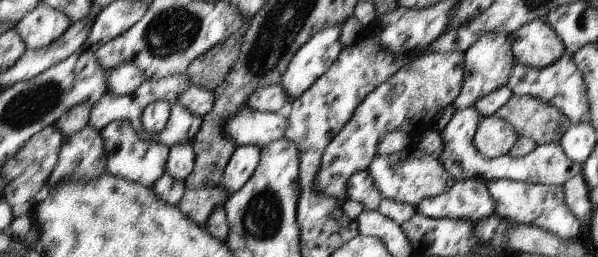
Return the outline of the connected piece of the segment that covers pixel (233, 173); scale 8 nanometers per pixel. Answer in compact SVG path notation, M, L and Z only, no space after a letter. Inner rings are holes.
M255 145L236 148L220 182L221 188L224 188L229 196L241 190L253 176L260 159L260 152L261 148Z

